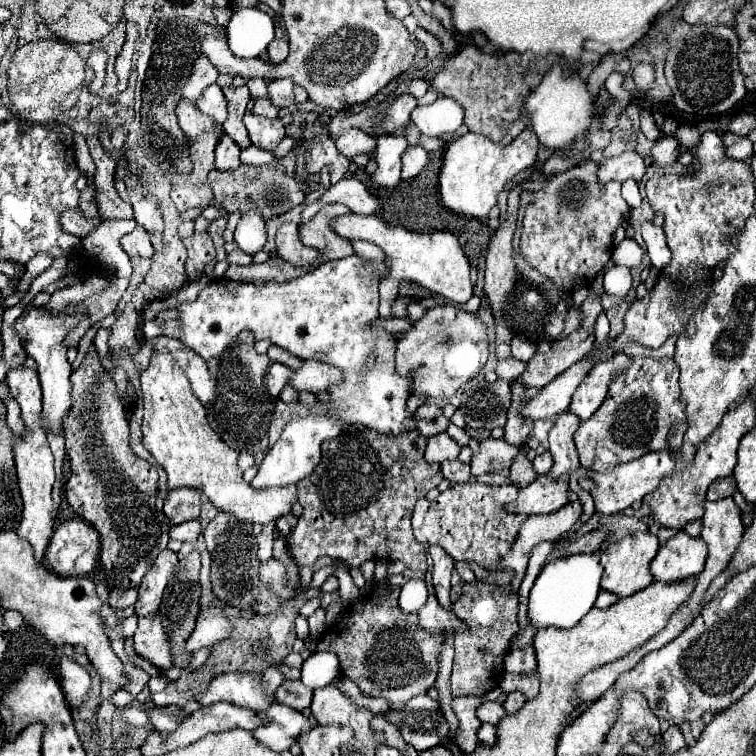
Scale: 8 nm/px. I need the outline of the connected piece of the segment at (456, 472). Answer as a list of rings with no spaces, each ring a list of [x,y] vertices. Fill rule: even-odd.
[[[451,460],[451,462],[443,462],[441,464],[441,474],[445,480],[449,480],[451,484],[465,484],[471,480],[471,472],[469,472],[469,464],[463,464],[459,460]]]

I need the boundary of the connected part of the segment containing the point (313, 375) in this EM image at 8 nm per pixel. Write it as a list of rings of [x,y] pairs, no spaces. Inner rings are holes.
[[[309,360],[309,362],[303,362],[301,368],[293,370],[293,376],[289,378],[289,386],[295,388],[297,392],[307,390],[317,394],[327,390],[331,384],[337,384],[337,380],[341,380],[341,372],[335,366]]]

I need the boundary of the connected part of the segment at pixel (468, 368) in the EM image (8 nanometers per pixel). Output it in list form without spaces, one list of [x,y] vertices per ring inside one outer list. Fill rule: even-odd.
[[[449,304],[435,306],[429,308],[401,340],[397,340],[395,366],[401,376],[413,380],[413,394],[447,398],[481,372],[487,362],[487,348],[487,332],[477,314],[457,310]]]

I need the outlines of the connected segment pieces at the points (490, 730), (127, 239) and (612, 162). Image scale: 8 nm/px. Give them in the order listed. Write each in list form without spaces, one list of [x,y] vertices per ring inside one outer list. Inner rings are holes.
[[[481,724],[479,732],[477,732],[479,742],[485,744],[485,746],[493,746],[493,744],[495,744],[495,738],[497,738],[497,732],[495,732],[495,730],[497,730],[497,728],[495,728],[493,724]]]
[[[139,224],[135,226],[135,230],[131,234],[127,234],[127,236],[121,238],[121,246],[129,254],[129,258],[133,258],[133,256],[151,258],[153,256],[153,246],[149,242],[149,234]]]
[[[631,150],[631,152],[623,152],[621,156],[617,158],[609,158],[609,160],[603,160],[601,166],[599,166],[599,172],[597,172],[597,178],[601,184],[607,184],[607,182],[625,182],[625,180],[635,180],[635,182],[641,182],[643,174],[645,174],[645,162],[643,158]]]

